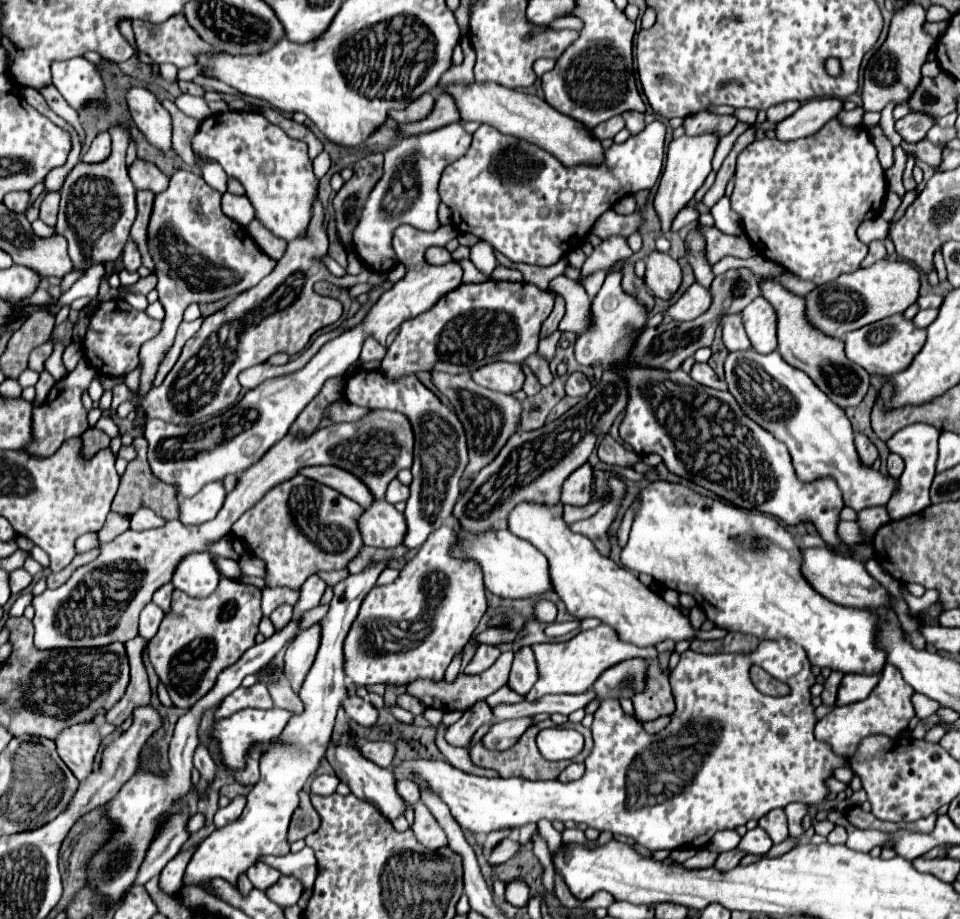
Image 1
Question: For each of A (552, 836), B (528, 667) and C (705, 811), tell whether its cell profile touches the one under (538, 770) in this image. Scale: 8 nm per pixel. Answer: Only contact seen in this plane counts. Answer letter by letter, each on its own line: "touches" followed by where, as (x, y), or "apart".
A: apart
B: apart
C: touches (527, 778)

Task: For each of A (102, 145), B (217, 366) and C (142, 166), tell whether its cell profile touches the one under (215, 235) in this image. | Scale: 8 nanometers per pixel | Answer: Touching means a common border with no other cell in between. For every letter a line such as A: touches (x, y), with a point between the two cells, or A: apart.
A: apart
B: touches (254, 285)
C: touches (165, 188)

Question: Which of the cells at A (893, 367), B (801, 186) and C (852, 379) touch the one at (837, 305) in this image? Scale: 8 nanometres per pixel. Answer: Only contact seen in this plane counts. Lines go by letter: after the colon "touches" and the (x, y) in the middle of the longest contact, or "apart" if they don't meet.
A: touches (871, 323)
B: touches (837, 277)
C: touches (813, 325)

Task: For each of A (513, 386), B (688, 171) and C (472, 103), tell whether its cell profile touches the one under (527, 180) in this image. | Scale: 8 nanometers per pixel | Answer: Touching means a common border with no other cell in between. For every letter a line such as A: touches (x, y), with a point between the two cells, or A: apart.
A: apart
B: touches (662, 168)
C: touches (544, 149)

